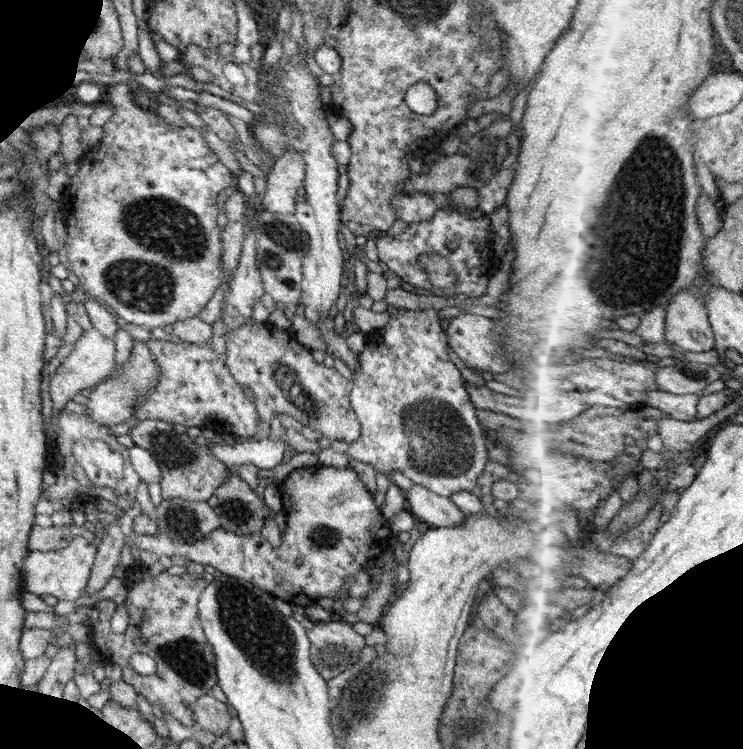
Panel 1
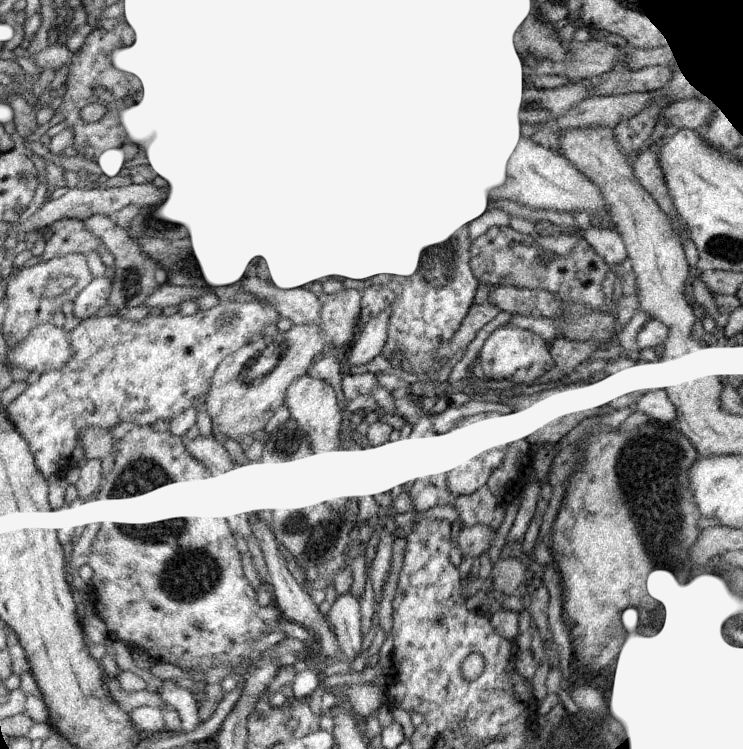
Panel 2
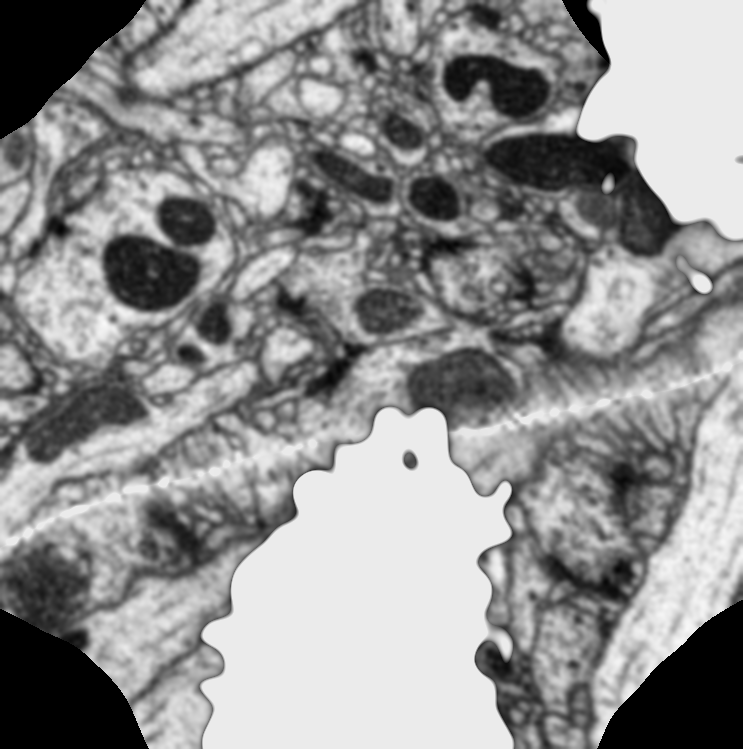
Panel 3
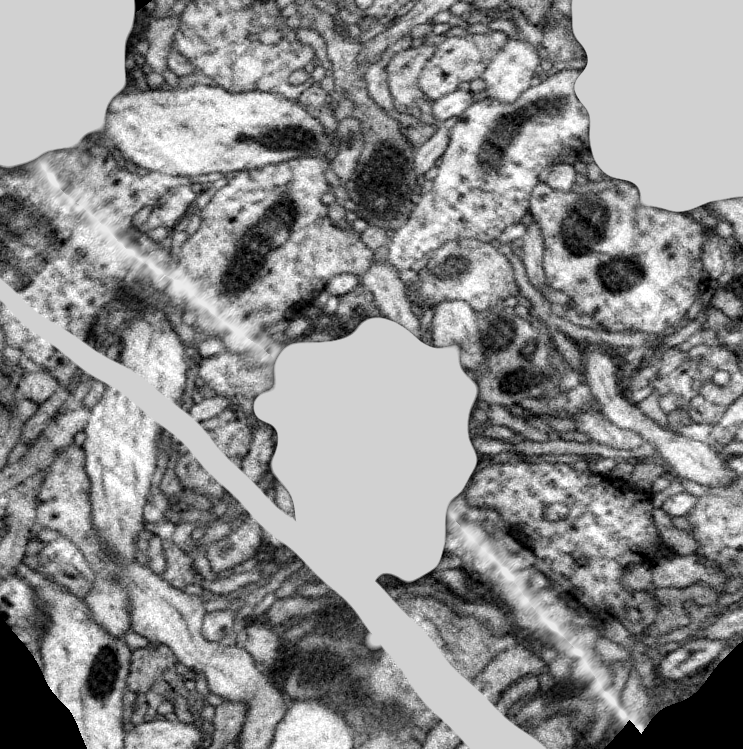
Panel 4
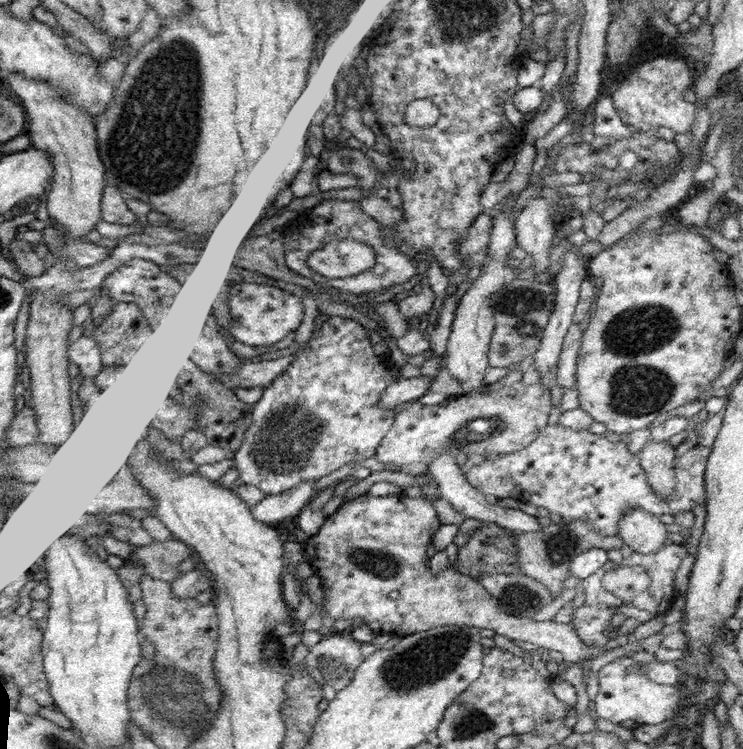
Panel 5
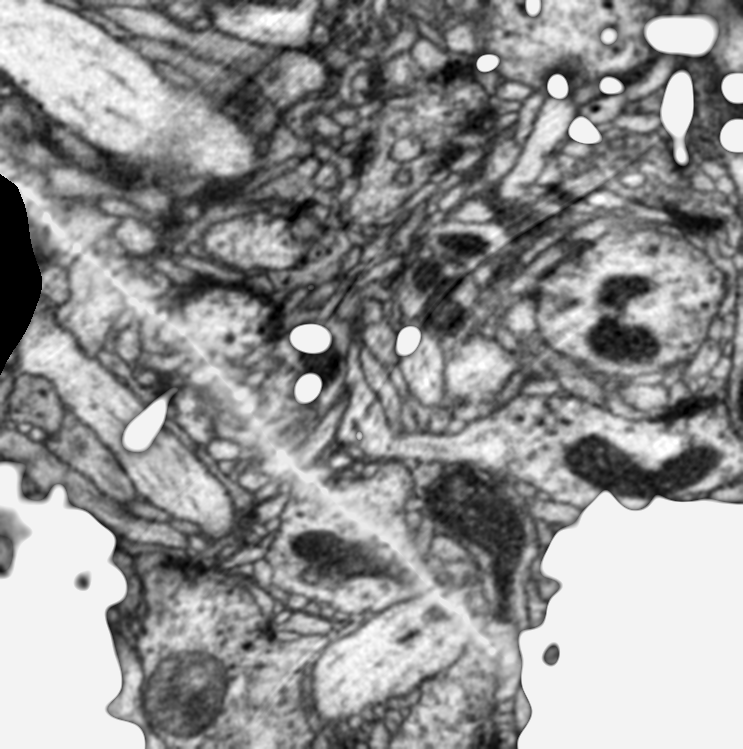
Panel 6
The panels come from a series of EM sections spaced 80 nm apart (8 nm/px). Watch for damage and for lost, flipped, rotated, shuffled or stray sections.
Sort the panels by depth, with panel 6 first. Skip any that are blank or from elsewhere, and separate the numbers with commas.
6, 4, 2, 5, 1, 3

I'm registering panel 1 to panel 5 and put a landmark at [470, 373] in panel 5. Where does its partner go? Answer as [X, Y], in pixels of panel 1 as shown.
[309, 322]

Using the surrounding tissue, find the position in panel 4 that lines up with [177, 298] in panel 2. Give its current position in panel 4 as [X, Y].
[419, 173]

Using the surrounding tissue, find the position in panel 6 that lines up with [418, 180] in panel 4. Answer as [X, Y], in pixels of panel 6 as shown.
[506, 493]

